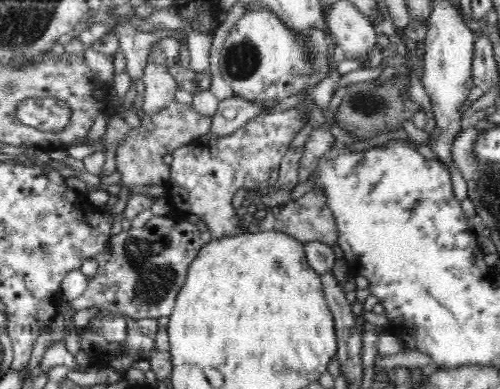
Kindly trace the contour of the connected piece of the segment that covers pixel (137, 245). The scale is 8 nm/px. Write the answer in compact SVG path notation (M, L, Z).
M153 215L141 228L130 226L118 234L112 235L108 240L107 247L95 256L99 266L96 274L92 279L88 279L88 286L84 290L84 294L69 302L70 306L66 315L70 316L96 305L99 310L106 309L114 315L118 313L128 315L136 321L170 317L175 308L179 290L185 283L188 267L205 245L200 236L202 236L202 232L197 225L185 221L183 216L176 219L168 215Z

